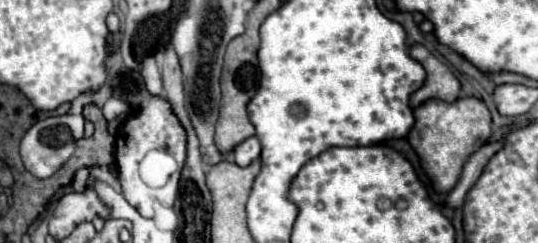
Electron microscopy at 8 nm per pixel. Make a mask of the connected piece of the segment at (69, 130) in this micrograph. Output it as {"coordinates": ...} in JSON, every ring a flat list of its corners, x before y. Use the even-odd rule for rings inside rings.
{"coordinates":[[64,114,36,122,20,142,20,156,24,168,36,178,50,178,74,154,76,140,80,140,82,136,84,136,84,116]]}

